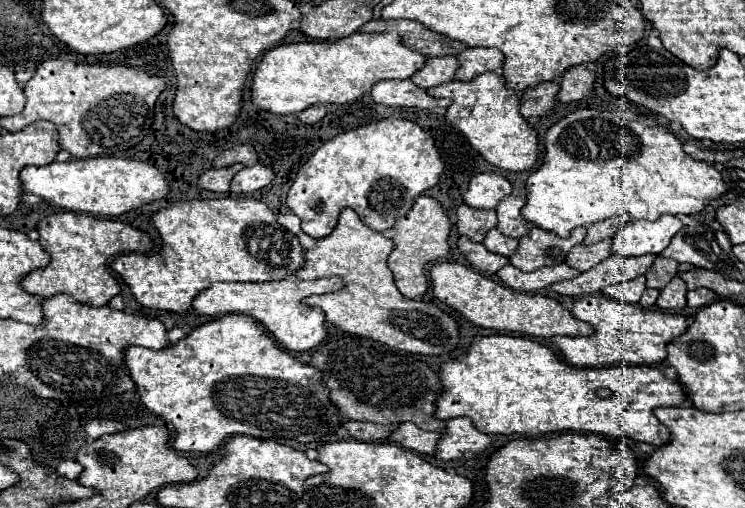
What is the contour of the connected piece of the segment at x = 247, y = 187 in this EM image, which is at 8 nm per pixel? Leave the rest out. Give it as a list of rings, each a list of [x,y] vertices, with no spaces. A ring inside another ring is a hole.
[[[257,163],[253,167],[243,167],[239,173],[235,173],[231,181],[233,193],[253,193],[273,181],[273,171],[265,167],[263,163]]]

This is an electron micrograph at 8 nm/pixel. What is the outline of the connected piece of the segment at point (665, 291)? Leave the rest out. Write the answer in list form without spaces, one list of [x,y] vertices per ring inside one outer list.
[[[675,277],[671,283],[667,283],[663,289],[661,289],[661,295],[657,299],[657,305],[661,309],[667,309],[667,311],[679,311],[685,307],[685,293],[687,293],[687,287],[683,283],[681,277]]]

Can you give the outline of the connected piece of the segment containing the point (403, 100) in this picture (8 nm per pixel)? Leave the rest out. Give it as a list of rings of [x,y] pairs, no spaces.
[[[411,79],[403,81],[379,81],[371,87],[371,97],[375,103],[391,105],[391,107],[415,107],[415,109],[431,109],[431,107],[449,107],[449,99],[435,99],[427,95],[425,89],[417,87]]]

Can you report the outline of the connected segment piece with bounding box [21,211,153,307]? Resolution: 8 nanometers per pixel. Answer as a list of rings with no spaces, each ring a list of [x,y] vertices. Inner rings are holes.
[[[51,213],[37,225],[39,243],[49,253],[51,261],[43,269],[33,269],[23,277],[21,287],[39,297],[51,297],[55,293],[67,293],[75,301],[103,307],[111,297],[119,293],[119,283],[109,269],[113,257],[121,255],[123,249],[135,249],[137,253],[145,253],[153,247],[151,239],[139,229],[125,225],[113,219],[99,219],[85,213]]]

